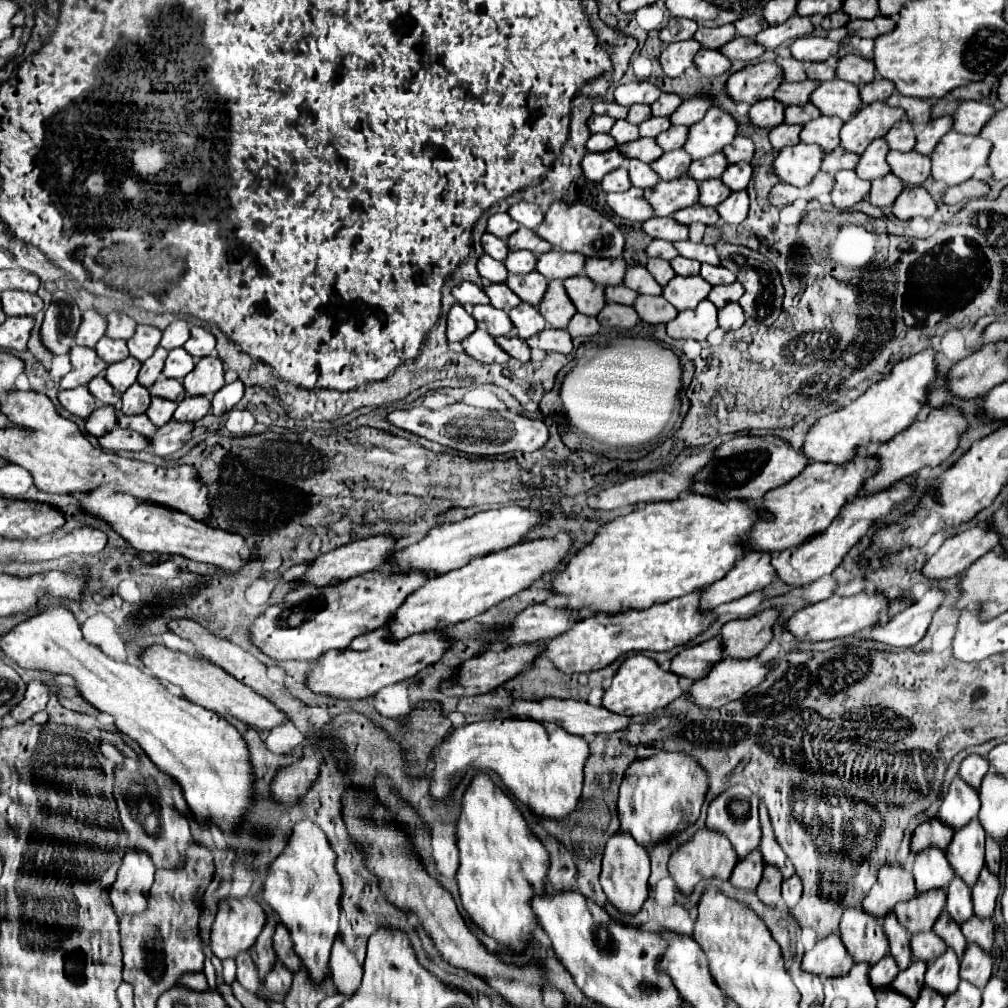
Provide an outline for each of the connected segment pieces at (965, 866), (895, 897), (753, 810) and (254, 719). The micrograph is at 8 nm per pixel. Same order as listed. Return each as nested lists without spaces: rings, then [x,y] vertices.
[[[972,820],[958,832],[946,850],[948,864],[954,868],[954,874],[962,878],[968,886],[974,886],[980,870],[984,868],[984,828],[978,820]]]
[[[882,866],[876,884],[862,900],[862,910],[882,918],[898,902],[912,900],[914,896],[916,896],[916,886],[914,886],[912,872],[906,872],[898,866]]]
[[[728,788],[724,794],[720,794],[718,798],[714,798],[712,804],[708,806],[706,828],[724,834],[724,836],[732,842],[732,848],[736,850],[738,860],[742,860],[746,854],[750,854],[752,850],[756,850],[758,844],[760,844],[760,822],[758,822],[758,798],[756,798],[750,790],[746,790],[746,788],[740,790],[740,796],[738,796],[738,798],[742,800],[742,804],[744,804],[744,808],[746,808],[744,814],[740,814],[740,812],[738,812],[738,814],[736,814],[736,812],[730,812],[730,802],[732,802],[732,800],[730,800],[730,788]]]
[[[152,644],[152,646],[144,648],[140,652],[140,660],[152,676],[160,678],[162,682],[170,682],[170,684],[178,686],[188,700],[192,700],[208,710],[214,710],[222,716],[230,714],[230,716],[238,718],[240,722],[262,728],[262,730],[272,730],[274,726],[282,724],[284,714],[270,700],[256,694],[252,688],[238,682],[234,676],[226,674],[220,666],[216,666],[212,662],[206,662],[200,658],[190,658],[186,652],[172,650],[162,644]]]

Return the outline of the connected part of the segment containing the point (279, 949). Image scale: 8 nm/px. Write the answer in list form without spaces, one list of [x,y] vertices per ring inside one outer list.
[[[284,924],[276,926],[276,932],[274,932],[274,952],[276,952],[278,962],[286,964],[286,968],[290,968],[290,972],[296,974],[300,970],[302,964],[300,964],[298,956],[294,954],[290,932],[288,932],[288,928]]]

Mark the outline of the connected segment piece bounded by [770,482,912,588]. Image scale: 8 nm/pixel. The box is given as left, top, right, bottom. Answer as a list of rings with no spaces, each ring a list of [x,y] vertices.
[[[894,484],[892,488],[888,490],[882,490],[878,494],[870,494],[870,496],[864,496],[864,498],[856,498],[852,502],[848,502],[842,512],[832,520],[832,524],[820,532],[818,536],[806,540],[804,544],[796,546],[796,548],[790,548],[790,550],[784,550],[784,552],[778,552],[772,556],[770,564],[778,576],[778,580],[782,580],[784,584],[792,586],[792,588],[798,588],[798,586],[808,586],[812,582],[816,582],[818,578],[830,574],[844,558],[844,554],[868,532],[870,524],[876,520],[876,518],[882,518],[882,516],[888,516],[888,512],[896,506],[896,504],[902,504],[904,500],[908,500],[912,496],[912,486],[908,484]]]

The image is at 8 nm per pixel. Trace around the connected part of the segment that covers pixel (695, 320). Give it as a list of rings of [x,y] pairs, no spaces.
[[[702,300],[696,310],[682,310],[674,320],[670,320],[666,324],[666,332],[670,338],[692,338],[702,342],[718,328],[716,314],[716,306],[710,300]]]

